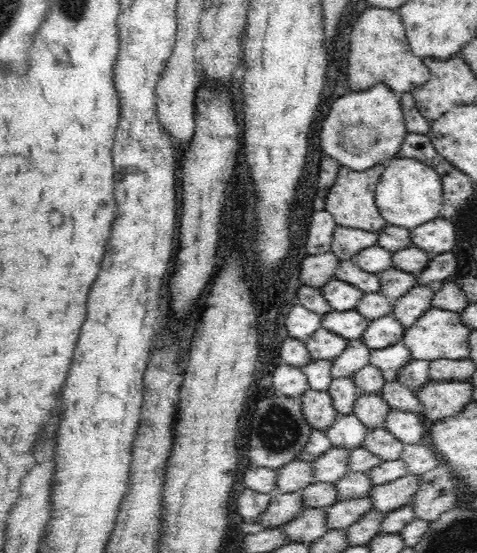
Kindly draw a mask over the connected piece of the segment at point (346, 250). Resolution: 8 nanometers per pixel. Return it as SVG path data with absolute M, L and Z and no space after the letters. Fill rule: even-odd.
M336 225L331 251L341 260L348 260L360 250L377 244L377 233Z

